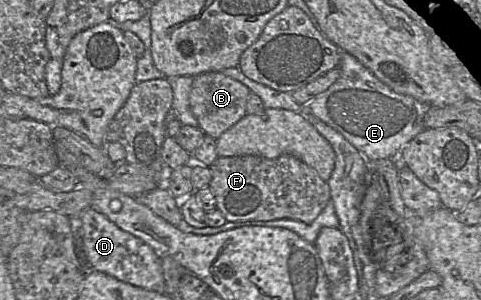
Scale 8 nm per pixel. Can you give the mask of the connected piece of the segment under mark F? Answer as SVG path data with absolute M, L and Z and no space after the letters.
M256 155L218 156L209 167L212 173L209 187L216 198L216 209L218 209L229 222L292 219L310 224L331 199L328 182L321 179L315 169L292 155L282 155L275 159L268 159Z

